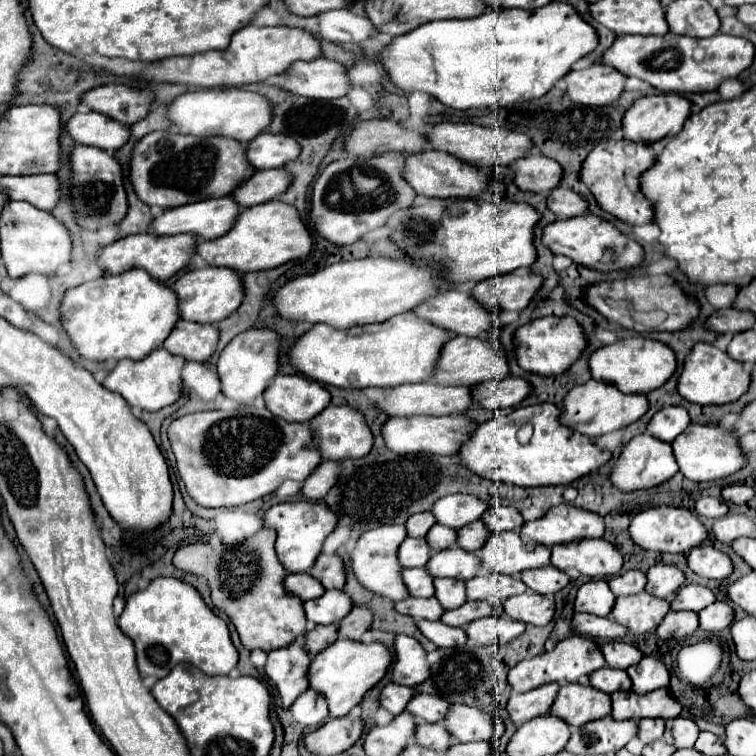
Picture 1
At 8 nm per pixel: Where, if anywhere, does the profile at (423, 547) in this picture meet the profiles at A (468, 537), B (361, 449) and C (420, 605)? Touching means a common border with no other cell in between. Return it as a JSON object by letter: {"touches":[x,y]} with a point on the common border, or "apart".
{"A":"apart","B":"apart","C":"apart"}

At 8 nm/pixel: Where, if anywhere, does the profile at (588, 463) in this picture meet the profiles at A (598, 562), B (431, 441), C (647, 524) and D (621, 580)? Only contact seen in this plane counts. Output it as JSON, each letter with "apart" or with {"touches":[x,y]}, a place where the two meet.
{"A":"apart","B":{"touches":[466,440]},"C":"apart","D":"apart"}

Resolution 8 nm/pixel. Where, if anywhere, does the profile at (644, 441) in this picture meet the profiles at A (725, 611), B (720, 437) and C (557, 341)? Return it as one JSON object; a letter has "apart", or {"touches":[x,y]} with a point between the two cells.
{"A":"apart","B":{"touches":[674,456]},"C":"apart"}

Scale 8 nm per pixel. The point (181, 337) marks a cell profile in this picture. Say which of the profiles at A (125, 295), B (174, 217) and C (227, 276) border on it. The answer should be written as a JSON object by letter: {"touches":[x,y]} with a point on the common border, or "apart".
{"A":{"touches":[170,332]},"B":"apart","C":{"touches":[198,322]}}

